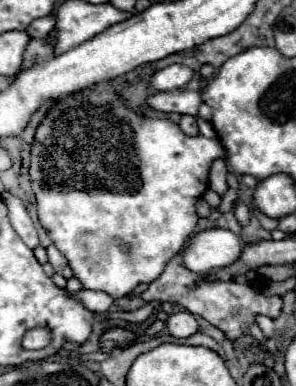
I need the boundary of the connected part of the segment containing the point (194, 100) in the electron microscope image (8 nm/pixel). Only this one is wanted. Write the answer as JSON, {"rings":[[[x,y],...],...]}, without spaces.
{"rings":[[[176,90],[176,92],[158,92],[148,98],[146,106],[156,112],[178,112],[198,116],[200,108],[200,92],[194,90]]]}

